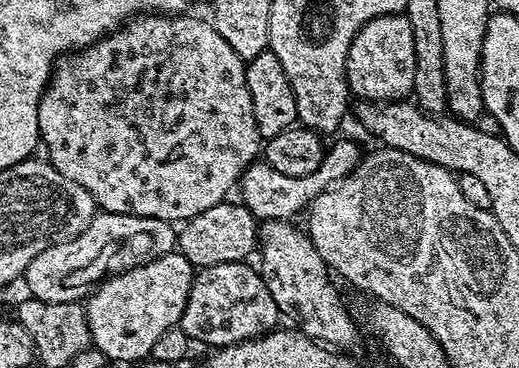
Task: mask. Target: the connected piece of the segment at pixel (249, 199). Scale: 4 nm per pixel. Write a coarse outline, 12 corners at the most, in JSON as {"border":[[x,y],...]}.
{"border":[[335,142],[312,175],[264,160],[243,172],[256,220],[291,220],[359,167],[355,142]]}

